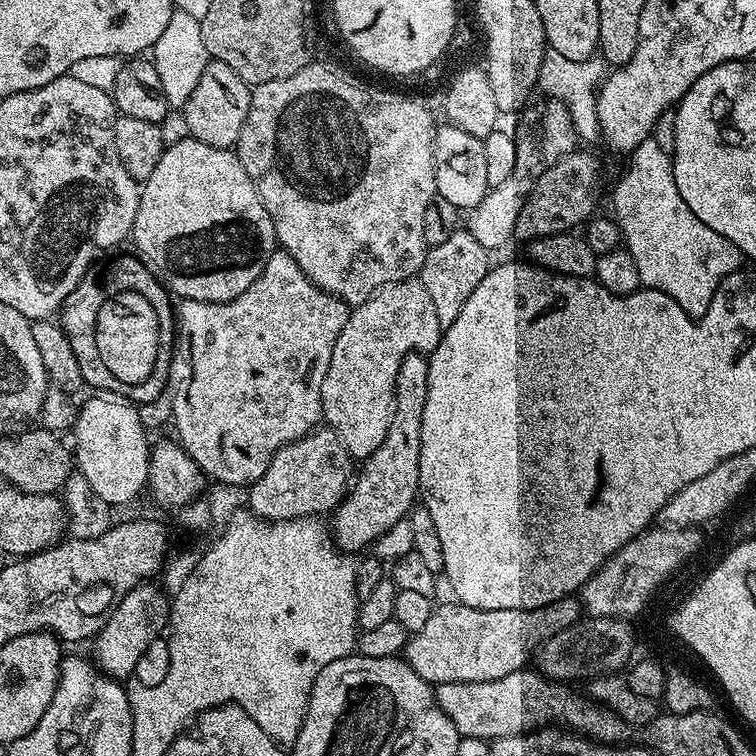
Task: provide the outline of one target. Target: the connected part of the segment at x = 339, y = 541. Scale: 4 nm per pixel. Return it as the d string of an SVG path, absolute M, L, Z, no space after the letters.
M411 352L402 358L398 378L394 378L396 399L392 405L392 421L382 446L363 461L350 491L340 501L330 520L330 535L336 547L347 554L363 553L375 545L396 523L412 511L420 490L420 447L422 446L422 410L428 389L428 356Z

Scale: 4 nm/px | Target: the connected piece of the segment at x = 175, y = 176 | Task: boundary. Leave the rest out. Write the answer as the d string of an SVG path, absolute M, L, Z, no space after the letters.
M183 139L165 147L154 174L143 181L130 240L136 243L135 255L169 293L198 302L230 302L254 286L254 278L266 270L266 262L277 251L274 222L233 149Z

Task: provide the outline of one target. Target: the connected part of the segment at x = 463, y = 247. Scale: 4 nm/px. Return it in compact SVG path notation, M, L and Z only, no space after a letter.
M457 227L456 231L446 238L446 242L438 242L438 246L429 248L426 258L420 267L418 278L422 286L430 294L430 299L434 301L434 311L438 313L438 322L441 329L448 328L458 314L462 314L462 306L466 306L466 298L474 294L474 289L482 278L486 278L490 267L489 249L482 247L474 239L474 234L470 234L467 227Z

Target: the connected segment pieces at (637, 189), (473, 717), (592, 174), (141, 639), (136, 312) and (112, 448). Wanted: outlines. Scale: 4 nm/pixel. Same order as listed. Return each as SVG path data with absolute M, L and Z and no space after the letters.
M654 139L644 140L627 157L628 165L612 192L612 208L614 219L620 226L620 235L626 245L628 253L634 258L638 265L638 278L641 285L646 288L658 288L665 292L692 320L701 320L706 314L713 300L717 299L720 284L735 272L741 271L742 257L738 246L722 234L714 234L706 222L698 222L694 218L694 210L682 202L682 194L678 194L678 186L674 182L674 170L672 169L672 158L669 153L658 146Z
M521 670L514 674L506 674L506 678L494 678L490 682L446 682L435 685L436 701L438 706L454 722L460 737L482 738L486 741L501 740L507 736L523 736L526 732L534 732L548 725L563 726L601 746L616 746L627 732L629 725L616 712L611 712L603 704L571 692L571 687L561 686L540 675L539 671Z
M577 150L569 156L563 156L554 162L554 166L550 166L550 170L546 170L546 174L536 179L528 192L526 202L518 214L518 222L514 222L515 239L529 242L579 229L597 211L596 191L599 188L600 164L590 153Z
M145 582L139 584L118 606L108 615L108 621L100 627L94 637L96 656L94 663L105 676L113 677L121 682L127 681L135 673L138 658L142 658L146 646L150 642L161 639L162 633L168 627L168 614L170 600L160 588L155 588L155 583Z
M116 294L116 300L112 300L108 308L100 308L96 319L96 341L109 377L120 384L144 384L147 380L149 383L156 371L156 360L162 355L160 332L162 325L140 296Z
M97 391L84 405L79 405L74 429L74 464L88 479L94 494L98 494L102 502L119 506L130 503L140 491L145 491L150 443L137 405L112 391Z

